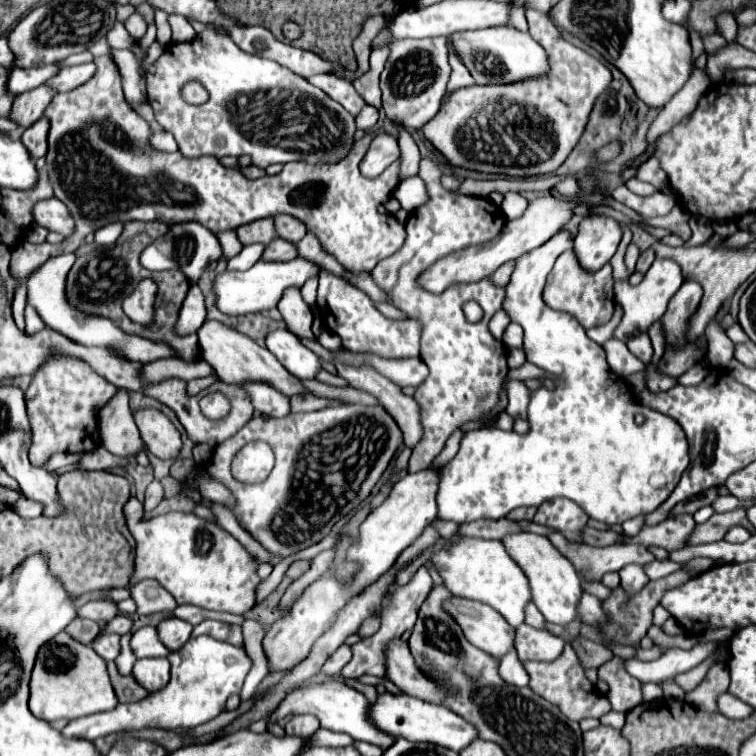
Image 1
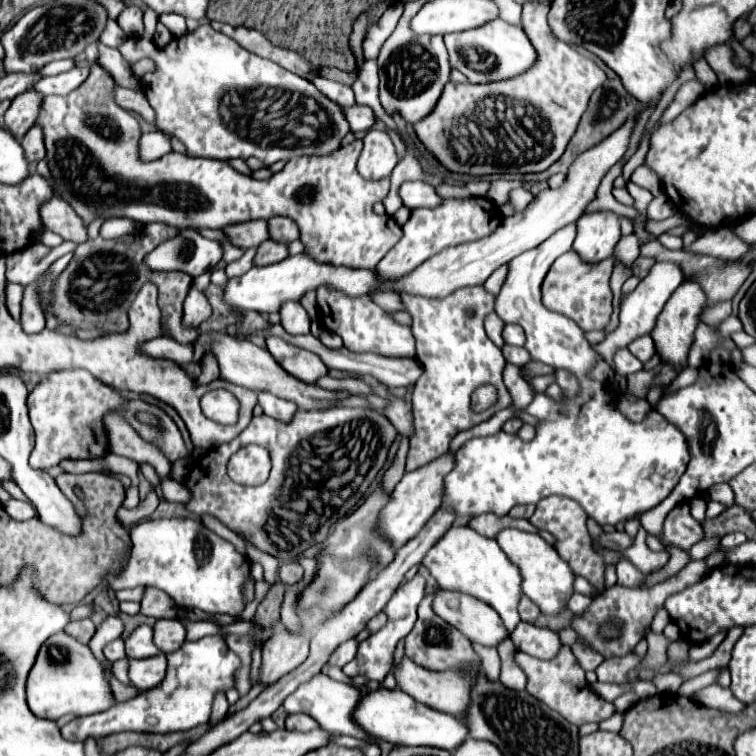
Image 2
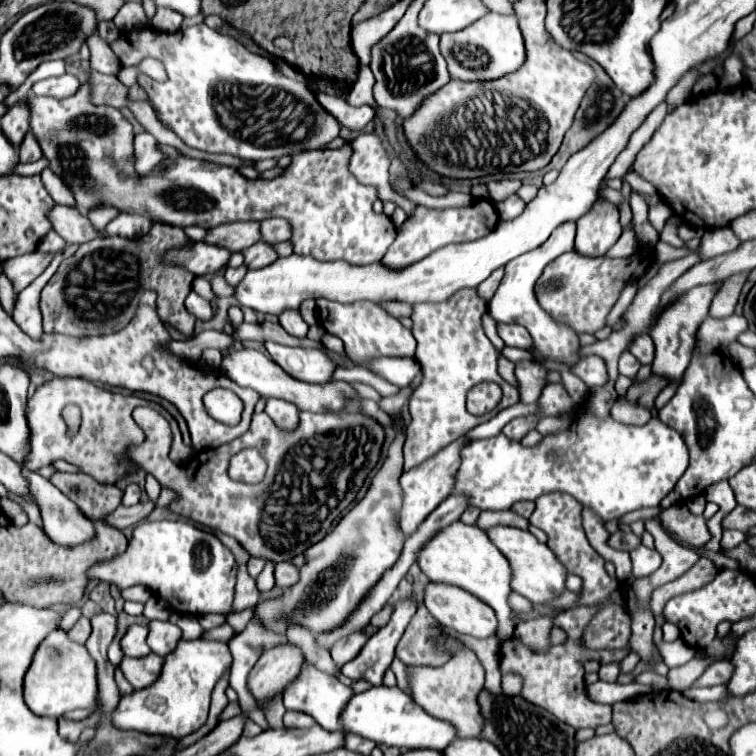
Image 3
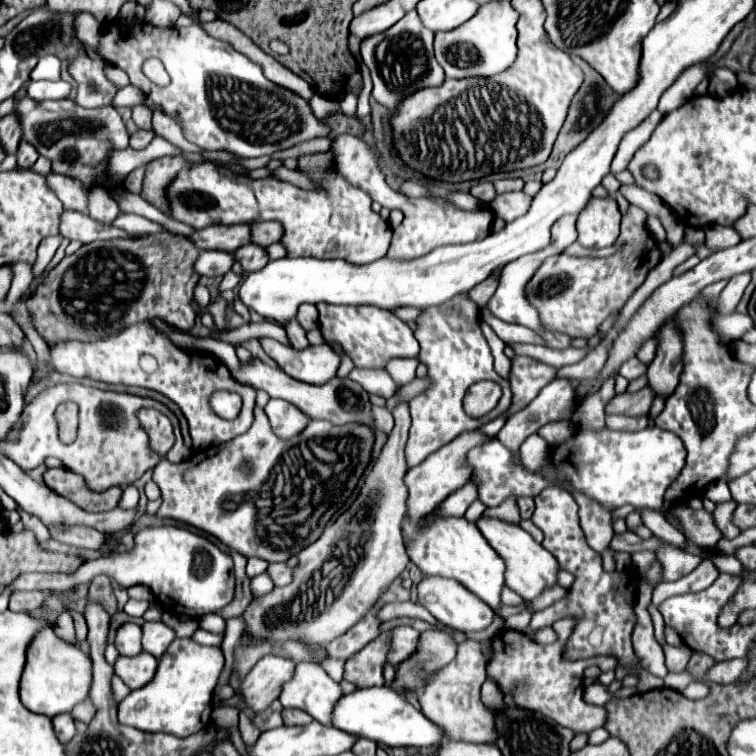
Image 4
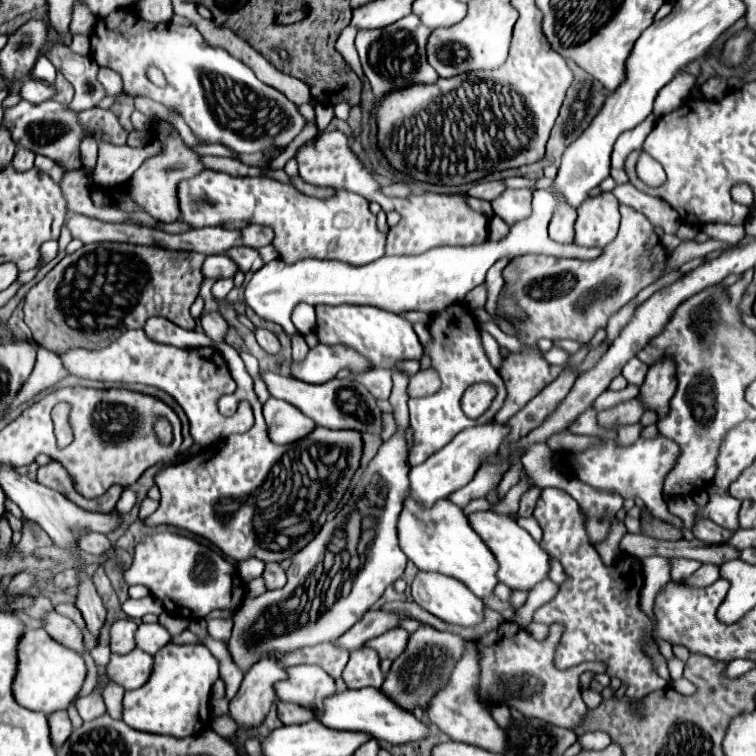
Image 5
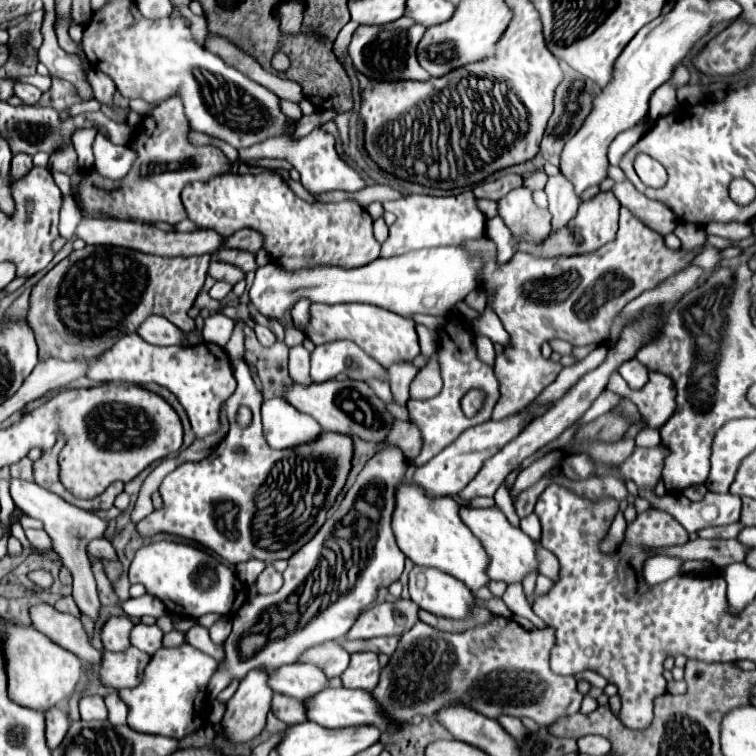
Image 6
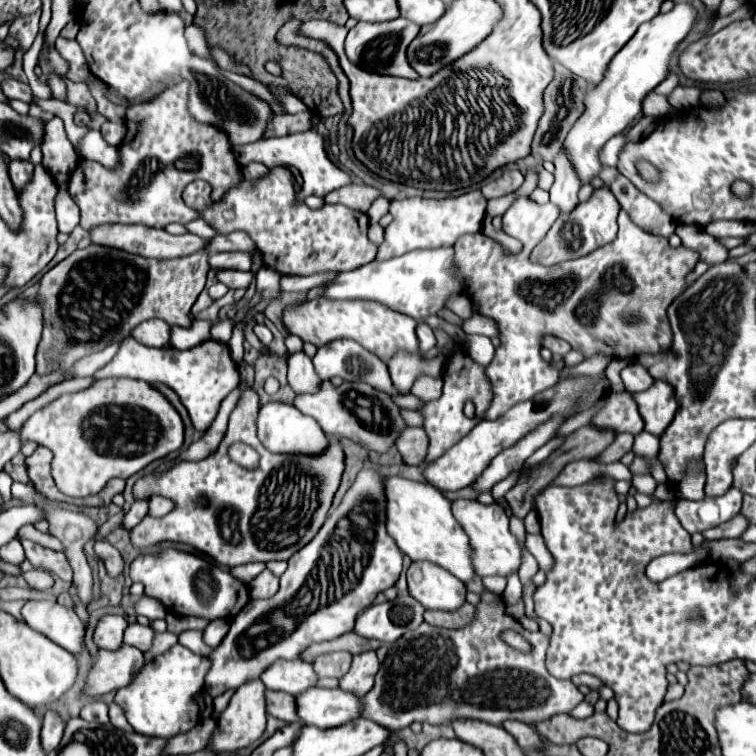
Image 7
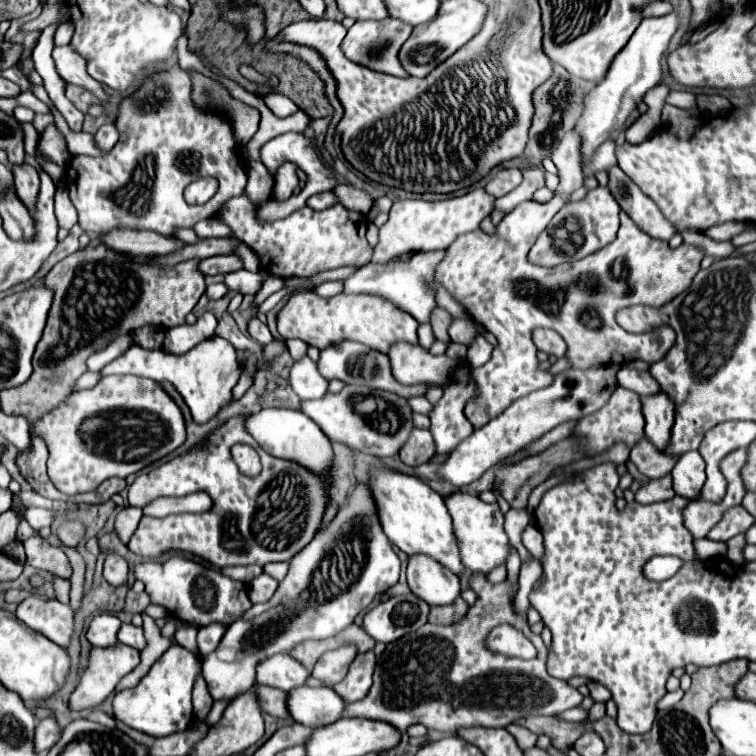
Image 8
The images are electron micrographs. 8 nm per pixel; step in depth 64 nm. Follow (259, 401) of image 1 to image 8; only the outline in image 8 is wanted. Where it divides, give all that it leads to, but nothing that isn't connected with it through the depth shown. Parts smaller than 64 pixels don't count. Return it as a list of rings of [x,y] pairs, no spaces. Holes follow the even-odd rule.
[[[264,408],[258,414],[248,416],[246,420],[248,432],[256,438],[256,442],[272,456],[286,458],[286,460],[296,460],[298,464],[304,464],[316,472],[326,472],[332,462],[332,444],[326,438],[326,434],[318,428],[318,424],[302,414],[300,410],[290,410],[290,408]]]

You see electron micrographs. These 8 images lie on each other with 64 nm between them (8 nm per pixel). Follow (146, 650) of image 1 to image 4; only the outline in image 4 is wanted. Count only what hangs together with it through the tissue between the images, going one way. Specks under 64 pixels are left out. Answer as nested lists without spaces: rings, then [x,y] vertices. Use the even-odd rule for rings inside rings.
[[[134,622],[124,624],[116,634],[116,648],[120,656],[138,656],[144,652],[142,648],[142,628]]]

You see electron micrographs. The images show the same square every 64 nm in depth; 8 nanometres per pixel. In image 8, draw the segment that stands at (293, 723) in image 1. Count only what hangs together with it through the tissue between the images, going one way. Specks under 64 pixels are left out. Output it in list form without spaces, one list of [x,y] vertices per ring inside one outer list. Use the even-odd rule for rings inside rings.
[[[258,686],[258,696],[260,696],[260,708],[276,718],[290,718],[288,712],[288,694],[278,690],[278,688],[268,688],[268,686]]]

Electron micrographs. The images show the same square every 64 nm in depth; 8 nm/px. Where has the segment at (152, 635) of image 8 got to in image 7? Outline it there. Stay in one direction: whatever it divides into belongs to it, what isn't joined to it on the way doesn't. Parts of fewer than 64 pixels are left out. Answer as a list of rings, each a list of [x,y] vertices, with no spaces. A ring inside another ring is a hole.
[[[156,634],[156,644],[154,644],[152,652],[146,652],[144,654],[146,656],[146,662],[150,662],[154,656],[170,650],[176,642],[178,642],[178,636],[176,634]]]

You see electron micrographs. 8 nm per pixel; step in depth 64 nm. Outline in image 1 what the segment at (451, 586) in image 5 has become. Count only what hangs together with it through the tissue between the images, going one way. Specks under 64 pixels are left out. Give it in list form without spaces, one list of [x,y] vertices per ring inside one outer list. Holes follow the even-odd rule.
[[[456,596],[448,600],[444,608],[456,616],[456,622],[460,624],[468,642],[486,654],[500,660],[514,648],[516,628],[512,628],[494,608]]]

